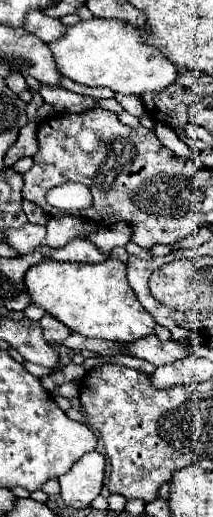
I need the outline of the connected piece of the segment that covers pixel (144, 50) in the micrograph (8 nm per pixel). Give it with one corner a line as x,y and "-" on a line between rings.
93,18
93,20
85,20
79,22
75,26
67,26
67,32
55,40
49,42
49,48
55,56
57,62
57,70
61,72
61,76
83,84
83,86
105,86
111,88
113,92
121,92
121,94
145,94
145,92
155,92
155,90
163,90
167,88
171,82
175,82
177,78
177,68
171,60
167,60
157,48
143,44
141,40
143,32
141,28
133,28
127,26
121,20
101,20
101,18

